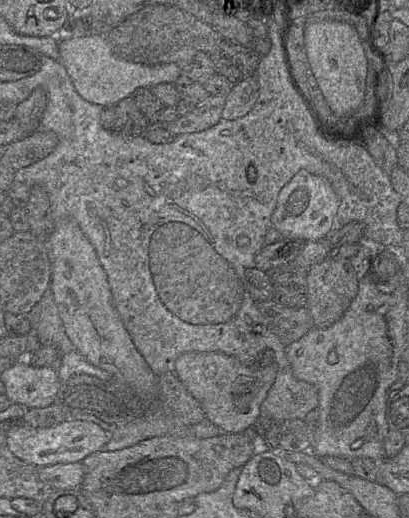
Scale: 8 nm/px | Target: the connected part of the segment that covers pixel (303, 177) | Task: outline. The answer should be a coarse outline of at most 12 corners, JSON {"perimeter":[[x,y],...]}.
{"perimeter":[[305,169],[280,190],[271,226],[316,241],[334,228],[339,198]]}

